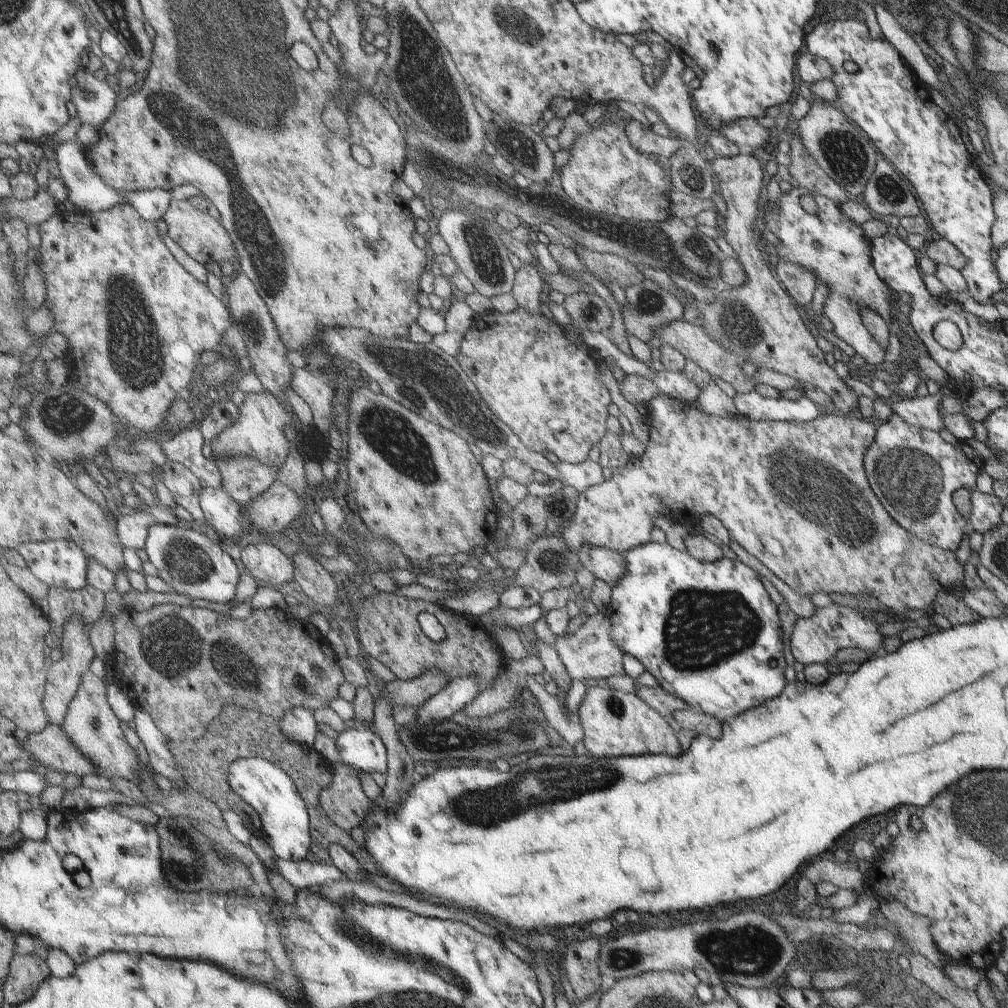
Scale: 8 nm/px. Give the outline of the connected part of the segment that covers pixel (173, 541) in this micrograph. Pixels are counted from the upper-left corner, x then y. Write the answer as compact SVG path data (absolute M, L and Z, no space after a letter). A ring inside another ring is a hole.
M156 523L149 528L149 536L146 542L146 548L149 560L158 569L159 576L168 583L172 590L176 590L180 594L186 594L190 597L206 600L209 602L218 602L226 604L232 602L238 594L238 588L241 587L243 567L238 560L232 558L232 554L228 554L218 541L210 538L204 533L202 528L196 525L171 525L164 523Z

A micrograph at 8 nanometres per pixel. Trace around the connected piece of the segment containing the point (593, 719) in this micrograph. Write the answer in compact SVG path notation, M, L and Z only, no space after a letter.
M588 683L587 693L579 706L579 721L584 730L584 746L595 758L624 758L625 756L648 756L648 754L680 754L682 746L664 720L647 702L642 702L636 693L601 687Z

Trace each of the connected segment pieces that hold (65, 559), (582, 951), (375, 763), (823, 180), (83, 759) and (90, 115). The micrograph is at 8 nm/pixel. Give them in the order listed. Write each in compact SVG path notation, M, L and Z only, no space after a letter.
M47 540L46 542L28 542L20 553L28 562L33 574L49 587L79 591L89 585L90 558L80 544L72 540Z
M596 938L571 940L564 949L563 967L578 1002L590 998L608 983L598 970L601 943L602 939Z
M356 726L334 739L345 763L367 773L388 772L387 750L374 730Z
M794 131L794 137L791 140L791 164L789 172L794 180L795 186L812 190L831 198L834 202L841 204L848 201L846 190L838 186L824 170L822 166L810 156L810 152L804 148L802 140L798 140L800 134Z
M49 724L44 732L31 733L22 746L30 760L38 760L40 765L50 770L81 777L99 772L98 766L74 746L74 740L70 740L63 726Z
M80 69L80 82L76 82L76 94L72 103L82 124L94 126L97 130L108 122L117 109L118 97L107 81L99 81L93 74Z

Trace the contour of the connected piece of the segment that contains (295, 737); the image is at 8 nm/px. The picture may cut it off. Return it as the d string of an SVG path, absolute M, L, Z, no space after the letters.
M300 706L286 714L286 718L282 719L282 726L284 726L282 732L288 736L288 740L308 747L316 744L320 724L314 718L314 711L314 708Z

